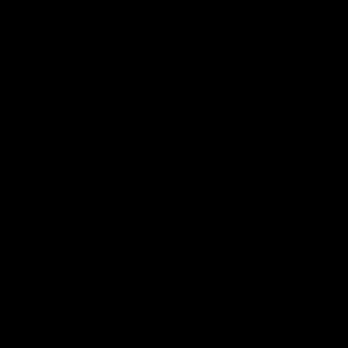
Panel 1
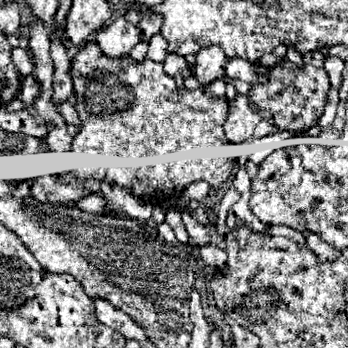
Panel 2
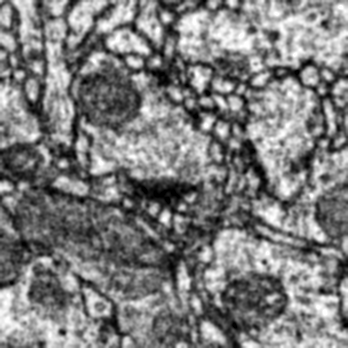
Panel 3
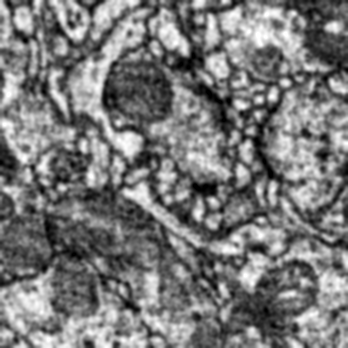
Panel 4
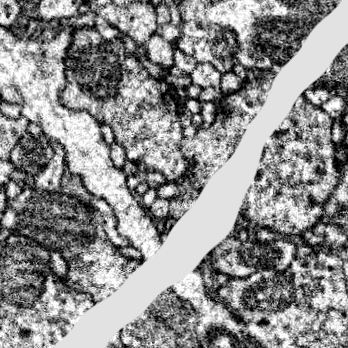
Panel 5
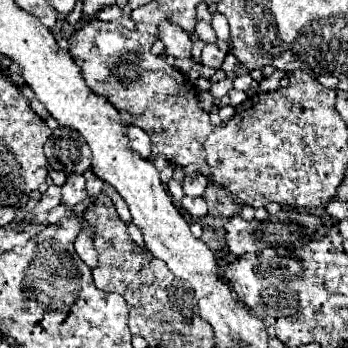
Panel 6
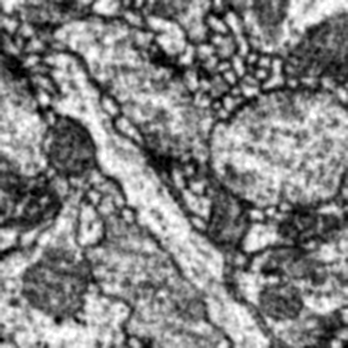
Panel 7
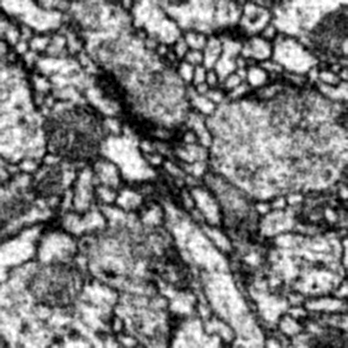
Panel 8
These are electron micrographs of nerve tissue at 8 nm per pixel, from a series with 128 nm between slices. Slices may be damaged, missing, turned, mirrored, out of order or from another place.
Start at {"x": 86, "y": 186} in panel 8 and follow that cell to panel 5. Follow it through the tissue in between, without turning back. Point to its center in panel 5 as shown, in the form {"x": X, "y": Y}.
{"x": 60, "y": 266}

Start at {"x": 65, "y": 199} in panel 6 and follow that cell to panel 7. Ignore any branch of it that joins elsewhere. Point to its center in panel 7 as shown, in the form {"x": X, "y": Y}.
{"x": 43, "y": 298}

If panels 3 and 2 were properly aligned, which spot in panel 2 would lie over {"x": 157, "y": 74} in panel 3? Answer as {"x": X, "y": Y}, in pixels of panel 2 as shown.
{"x": 162, "y": 57}

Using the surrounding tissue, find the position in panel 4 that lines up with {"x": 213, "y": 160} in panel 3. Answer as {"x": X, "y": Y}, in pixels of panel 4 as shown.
{"x": 240, "y": 159}

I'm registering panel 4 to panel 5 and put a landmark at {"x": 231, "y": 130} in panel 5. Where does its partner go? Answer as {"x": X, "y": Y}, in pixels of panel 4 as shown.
{"x": 276, "y": 136}

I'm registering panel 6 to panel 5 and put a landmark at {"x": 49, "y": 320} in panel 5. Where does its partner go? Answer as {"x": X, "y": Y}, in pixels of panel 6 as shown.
{"x": 83, "y": 323}

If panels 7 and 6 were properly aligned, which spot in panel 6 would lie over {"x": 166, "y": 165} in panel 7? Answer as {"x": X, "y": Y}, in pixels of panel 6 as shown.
{"x": 166, "y": 165}

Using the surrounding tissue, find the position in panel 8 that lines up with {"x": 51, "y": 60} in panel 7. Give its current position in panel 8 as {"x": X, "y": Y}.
{"x": 48, "y": 50}

